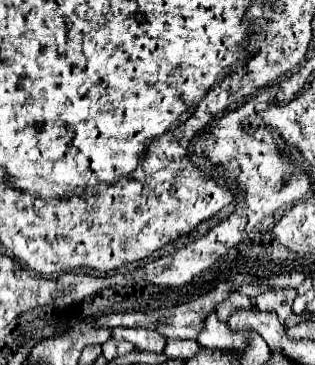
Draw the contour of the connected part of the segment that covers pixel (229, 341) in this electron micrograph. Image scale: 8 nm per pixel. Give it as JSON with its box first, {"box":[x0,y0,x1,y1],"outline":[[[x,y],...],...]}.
{"box":[196,311,250,349],"outline":[[[212,311],[212,315],[206,319],[204,329],[200,331],[200,335],[196,337],[196,341],[202,347],[228,347],[228,349],[242,349],[248,344],[250,331],[244,333],[232,333],[216,315],[216,311]]]}

